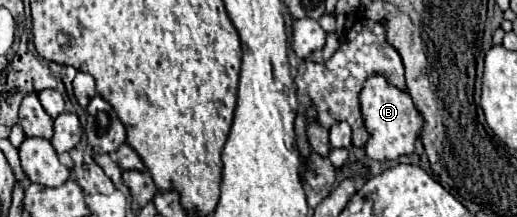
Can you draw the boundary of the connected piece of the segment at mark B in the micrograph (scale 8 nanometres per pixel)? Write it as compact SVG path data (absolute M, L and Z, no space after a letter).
M373 74L365 80L361 92L359 92L359 106L365 122L365 130L369 134L369 140L365 144L365 154L371 160L377 162L389 162L405 154L413 154L413 144L421 134L423 128L423 116L415 108L413 98L407 90L399 90L393 84L387 82L387 76Z

